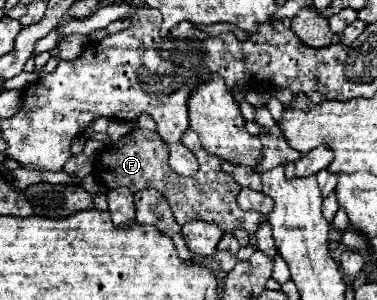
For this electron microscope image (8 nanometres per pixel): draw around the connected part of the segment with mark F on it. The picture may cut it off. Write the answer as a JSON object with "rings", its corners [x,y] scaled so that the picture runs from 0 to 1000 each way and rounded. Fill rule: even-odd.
{"rings":[[[355,430],[345,450],[324,457],[313,483],[276,490],[255,530],[249,577],[286,630],[340,623],[350,643],[387,630],[387,623],[419,630],[446,663],[462,730],[477,750],[536,730],[536,737],[578,743],[594,777],[610,777],[626,757],[642,757],[658,777],[674,777],[679,743],[690,743],[690,730],[706,730],[706,717],[690,717],[679,703],[642,703],[631,690],[626,677],[626,637],[637,637],[631,610],[584,563],[584,530],[573,517],[541,503],[525,450],[509,430],[488,443],[483,477],[520,517],[531,543],[531,563],[515,590],[483,590],[451,563],[446,497],[435,490],[435,470],[424,463],[414,437],[393,437],[393,430]]]}

